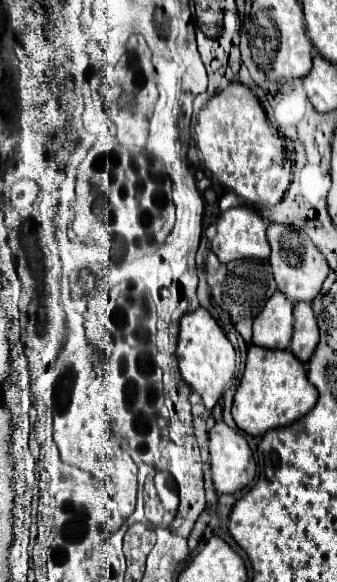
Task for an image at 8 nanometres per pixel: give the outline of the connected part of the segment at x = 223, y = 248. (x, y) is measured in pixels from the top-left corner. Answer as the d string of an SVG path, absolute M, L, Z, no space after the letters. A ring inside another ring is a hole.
M246 206L226 210L216 222L212 252L222 262L238 258L268 258L270 246L266 240L266 222Z

